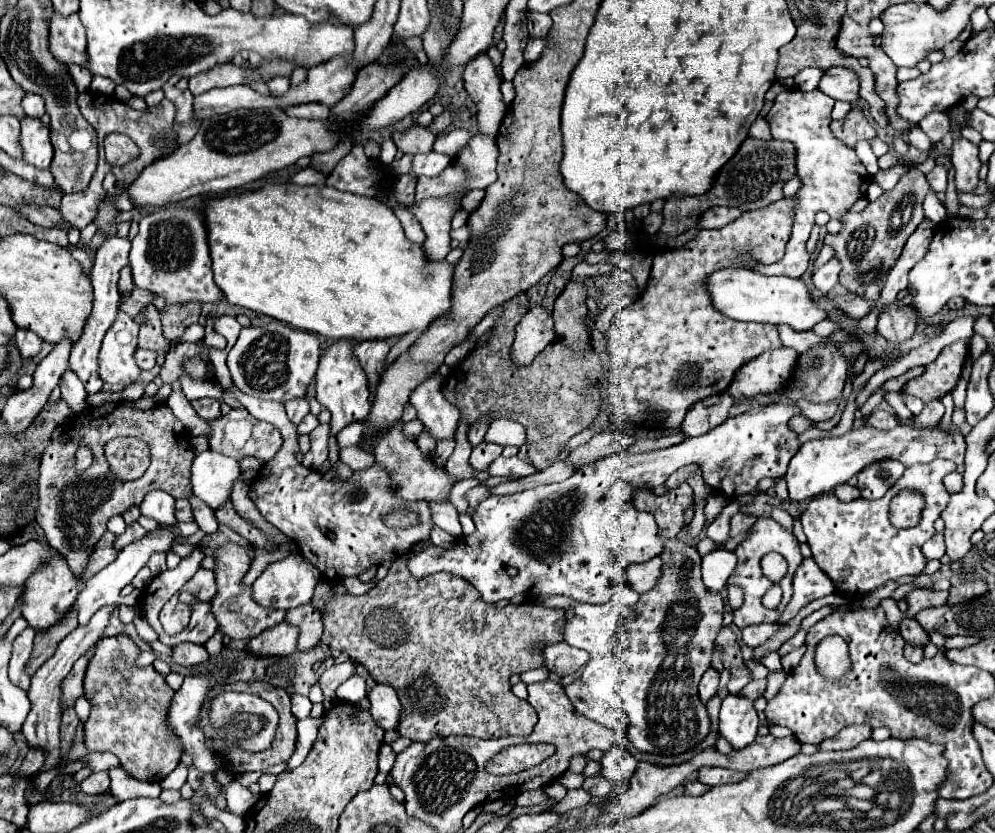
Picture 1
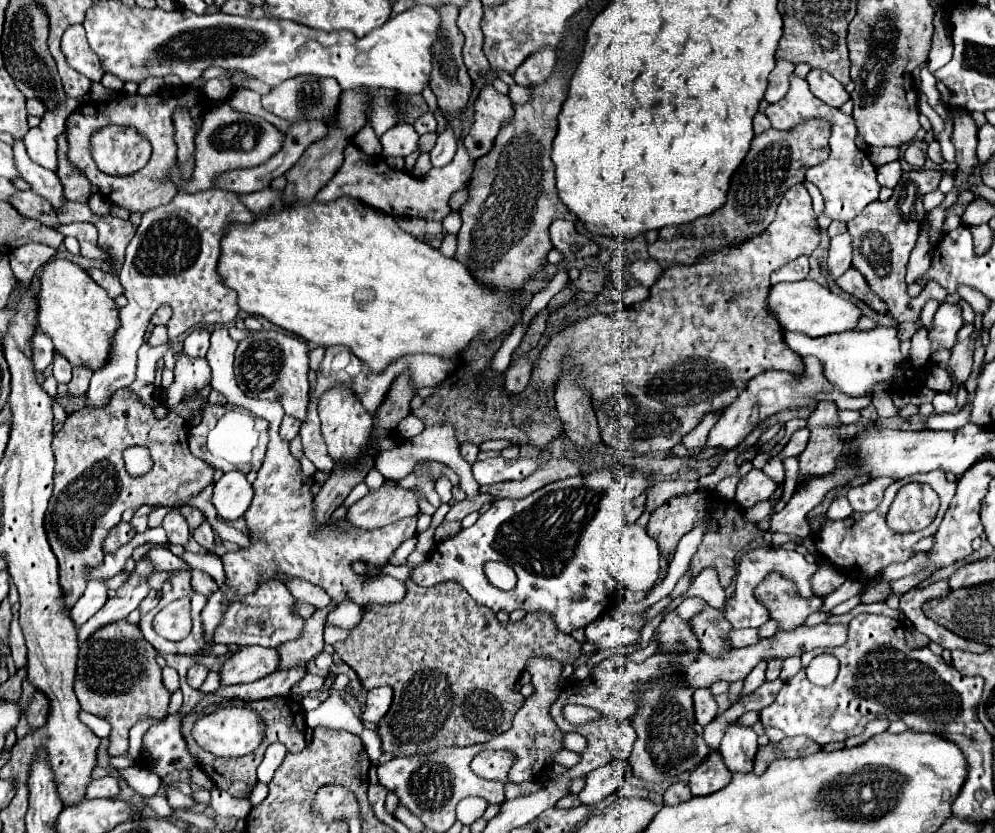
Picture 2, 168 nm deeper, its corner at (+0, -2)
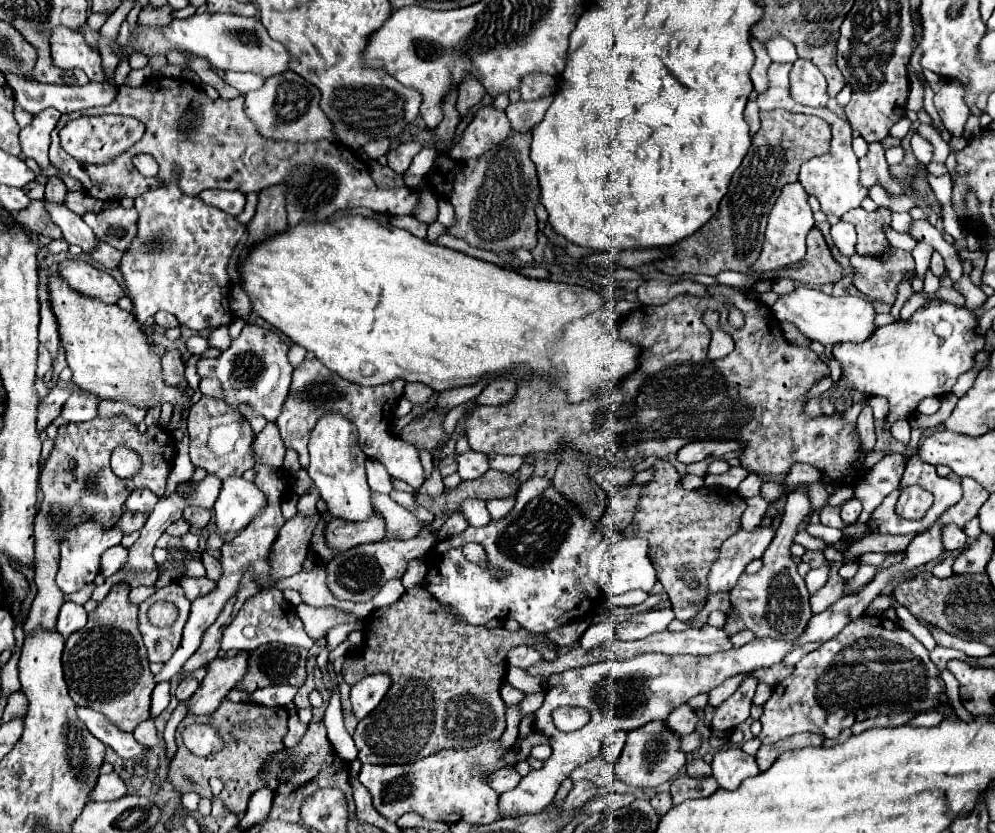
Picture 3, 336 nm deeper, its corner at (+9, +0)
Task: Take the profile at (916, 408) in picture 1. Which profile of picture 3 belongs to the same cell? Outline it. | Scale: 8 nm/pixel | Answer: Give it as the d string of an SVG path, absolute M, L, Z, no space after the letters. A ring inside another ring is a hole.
M937 397L925 398L920 402L918 406L918 412L922 414L934 414L937 412L941 406L941 400Z

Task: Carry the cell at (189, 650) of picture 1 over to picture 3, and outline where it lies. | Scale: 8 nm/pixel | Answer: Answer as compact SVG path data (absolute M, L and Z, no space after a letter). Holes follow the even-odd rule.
M188 674L186 678L180 680L180 684L178 684L178 688L176 688L176 698L178 698L180 702L182 702L182 700L188 700L188 698L196 692L198 686L200 686L198 680L196 680L192 674Z

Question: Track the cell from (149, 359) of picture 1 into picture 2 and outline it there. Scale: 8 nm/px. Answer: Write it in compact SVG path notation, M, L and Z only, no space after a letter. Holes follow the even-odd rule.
M195 328L187 338L185 338L185 348L183 352L191 358L205 358L209 350L209 330L205 328Z

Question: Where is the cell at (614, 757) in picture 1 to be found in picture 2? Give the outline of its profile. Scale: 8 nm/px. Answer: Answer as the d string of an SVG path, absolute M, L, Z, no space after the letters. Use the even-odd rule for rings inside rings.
M609 762L585 776L585 788L579 792L579 800L583 804L597 804L613 794L621 782L623 776L615 770L615 764Z

